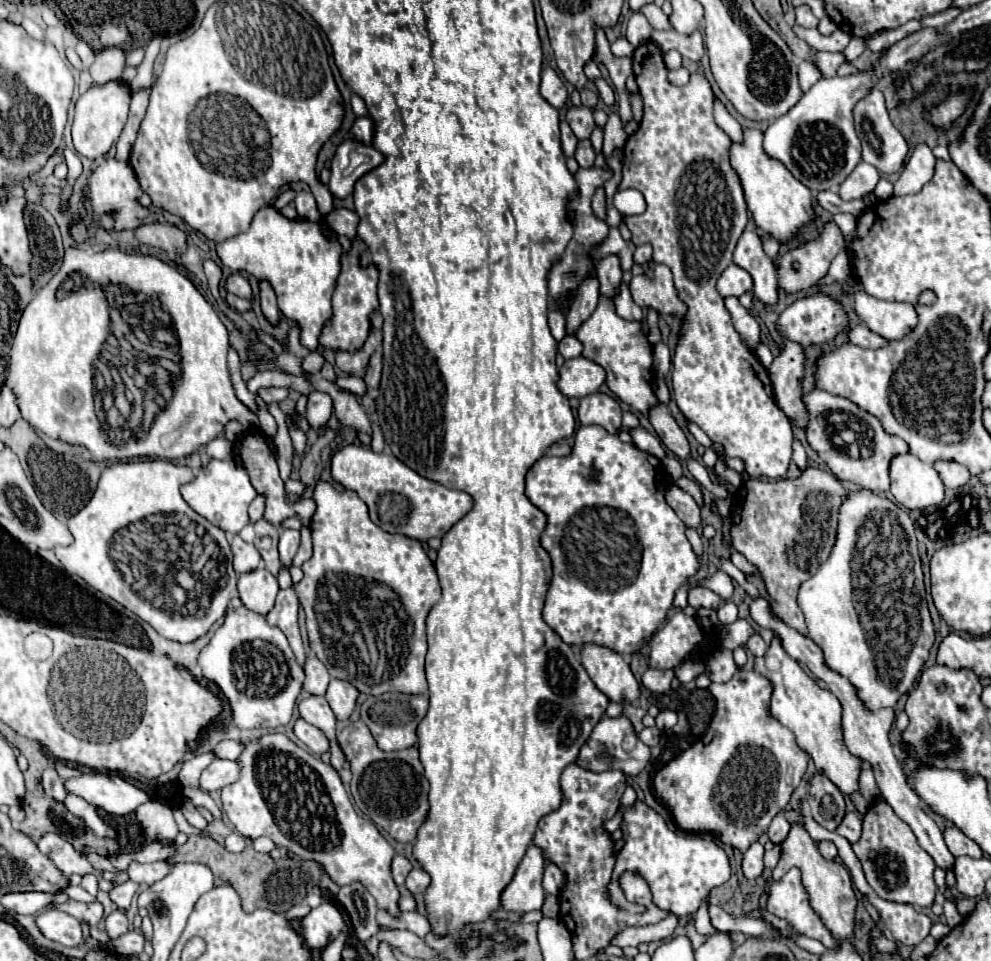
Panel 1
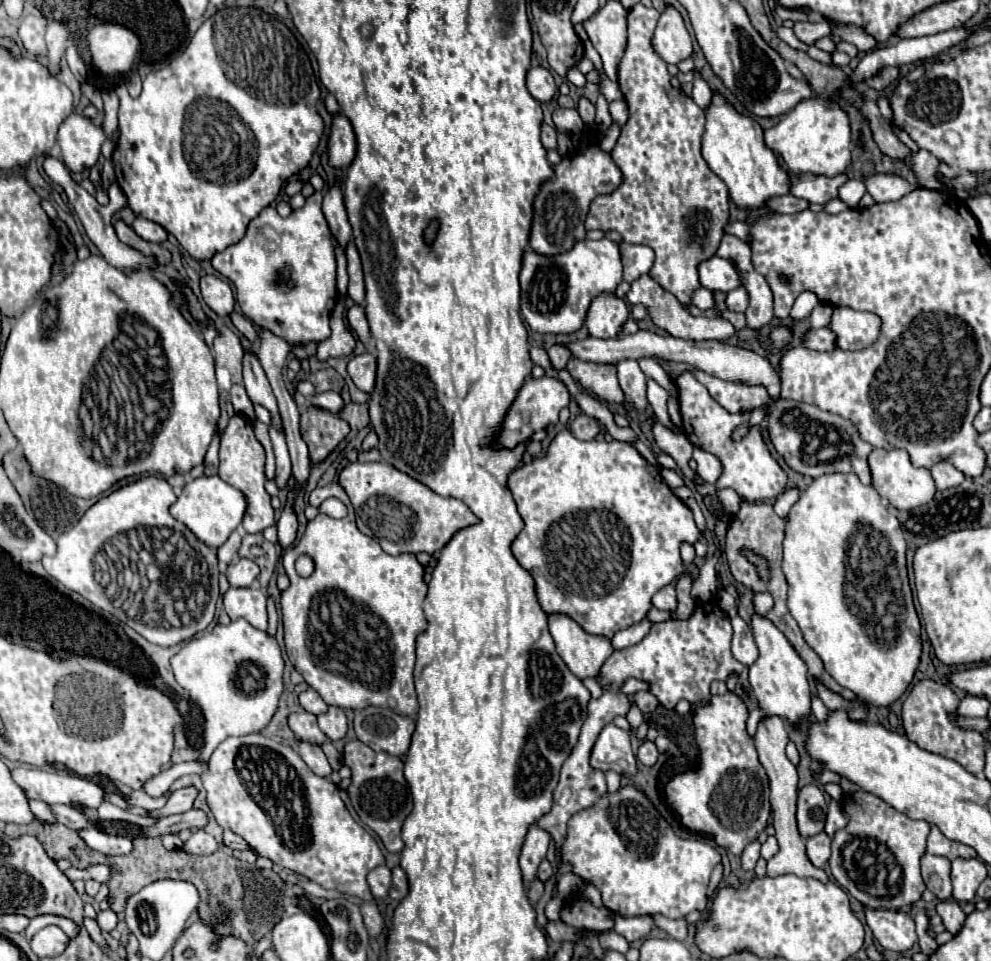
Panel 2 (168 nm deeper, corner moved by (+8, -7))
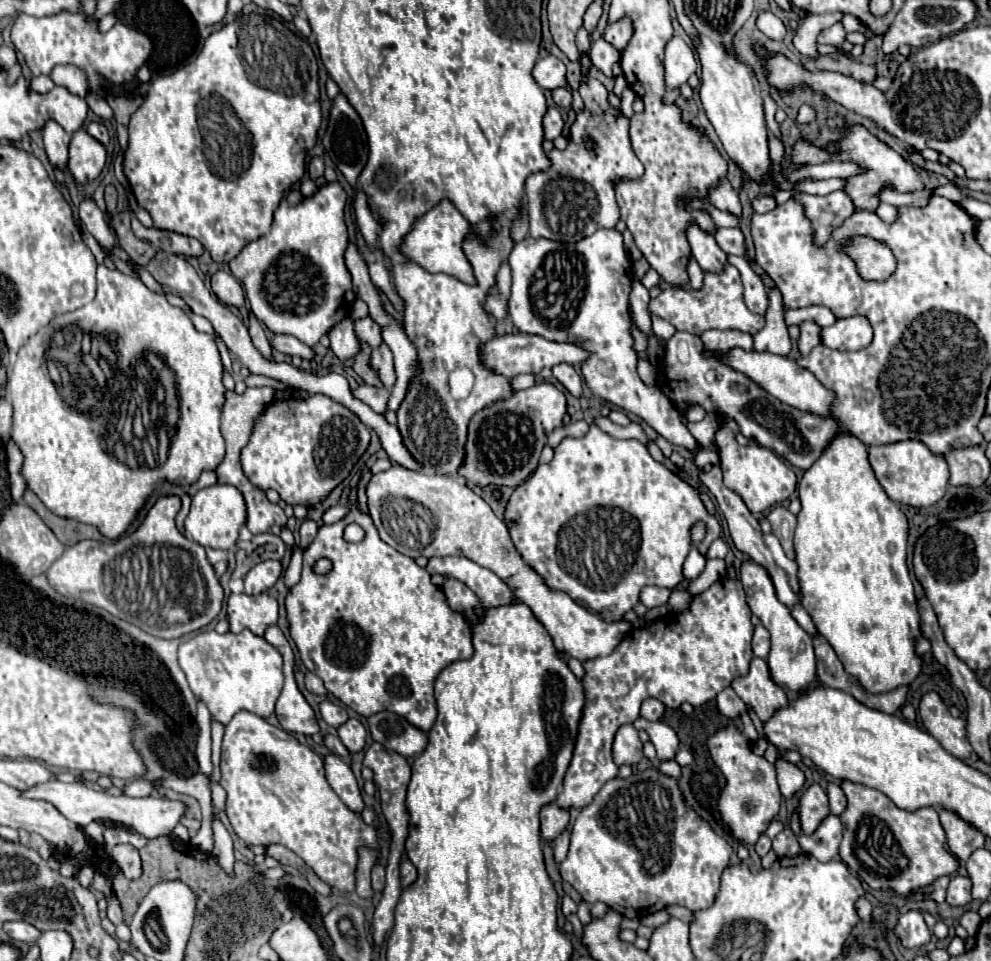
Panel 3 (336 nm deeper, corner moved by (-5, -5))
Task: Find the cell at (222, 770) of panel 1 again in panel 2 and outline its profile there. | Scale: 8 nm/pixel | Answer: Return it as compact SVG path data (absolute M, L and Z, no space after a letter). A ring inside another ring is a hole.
M185 786L181 790L175 790L169 800L167 800L167 806L163 810L157 810L157 812L151 812L151 816L171 816L171 814L179 814L179 812L187 812L195 798L197 798L199 790L195 786Z

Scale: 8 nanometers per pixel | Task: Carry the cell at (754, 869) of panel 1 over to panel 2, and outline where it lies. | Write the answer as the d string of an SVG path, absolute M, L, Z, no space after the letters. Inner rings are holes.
M751 842L743 850L743 854L741 854L741 866L743 866L743 870L753 870L755 868L755 864L759 860L759 848L761 848L759 842Z

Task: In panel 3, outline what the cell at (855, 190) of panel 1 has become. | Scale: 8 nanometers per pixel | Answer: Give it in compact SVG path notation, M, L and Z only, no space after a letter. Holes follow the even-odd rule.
M766 94L766 96L764 96L764 116L766 116L766 124L768 124L770 132L772 132L776 138L780 138L780 130L778 130L776 120L774 120L774 112L776 112L776 102L772 100L770 94Z

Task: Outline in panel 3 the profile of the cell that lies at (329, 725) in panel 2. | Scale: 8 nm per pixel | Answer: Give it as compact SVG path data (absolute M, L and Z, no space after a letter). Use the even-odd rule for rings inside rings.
M350 718L346 724L342 724L338 728L338 736L342 740L342 744L354 754L354 752L360 752L366 744L366 730L362 726L360 720L356 718Z

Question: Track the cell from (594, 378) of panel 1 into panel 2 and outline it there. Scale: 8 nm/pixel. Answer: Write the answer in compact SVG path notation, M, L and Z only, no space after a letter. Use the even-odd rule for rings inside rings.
M543 376L543 378L529 378L525 384L523 384L523 390L519 390L505 422L503 422L503 428L501 428L501 434L497 438L497 442L505 448L513 448L517 446L519 442L527 440L533 432L545 428L545 426L551 426L557 422L557 416L561 412L561 408L569 406L571 402L571 394L567 390L567 386L557 380L557 378L551 378L551 376Z

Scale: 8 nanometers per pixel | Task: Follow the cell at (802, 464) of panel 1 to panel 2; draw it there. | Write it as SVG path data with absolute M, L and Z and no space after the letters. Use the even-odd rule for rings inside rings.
M797 486L787 488L783 494L777 496L777 500L775 500L775 512L777 512L781 518L785 518L785 516L789 514L791 506L799 500L799 496L801 496L801 490L799 490Z

